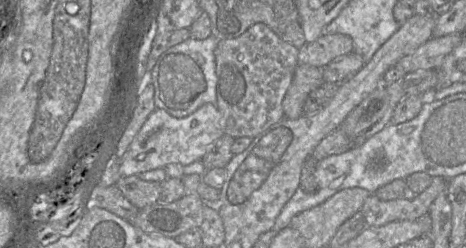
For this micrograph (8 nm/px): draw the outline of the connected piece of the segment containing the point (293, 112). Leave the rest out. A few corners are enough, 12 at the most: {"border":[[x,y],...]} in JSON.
{"border":[[297,65],[284,96],[284,118],[303,115],[308,94],[323,84],[323,67]]}

